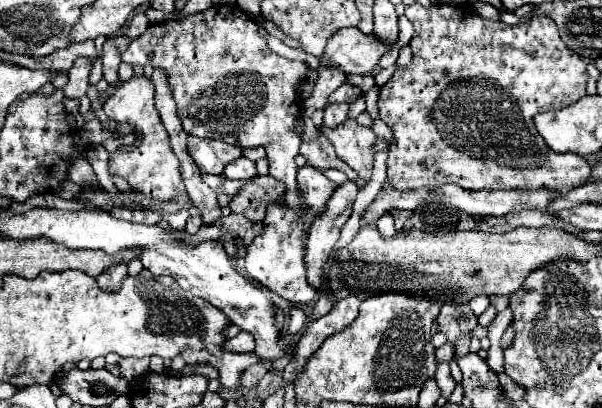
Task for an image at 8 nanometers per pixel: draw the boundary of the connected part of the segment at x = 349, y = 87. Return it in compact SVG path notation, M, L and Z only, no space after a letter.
M345 82L343 86L339 86L339 88L329 96L329 104L331 104L331 102L349 102L349 104L351 104L351 100L355 100L359 94L361 94L361 90L359 90L357 86L353 86L351 82Z

